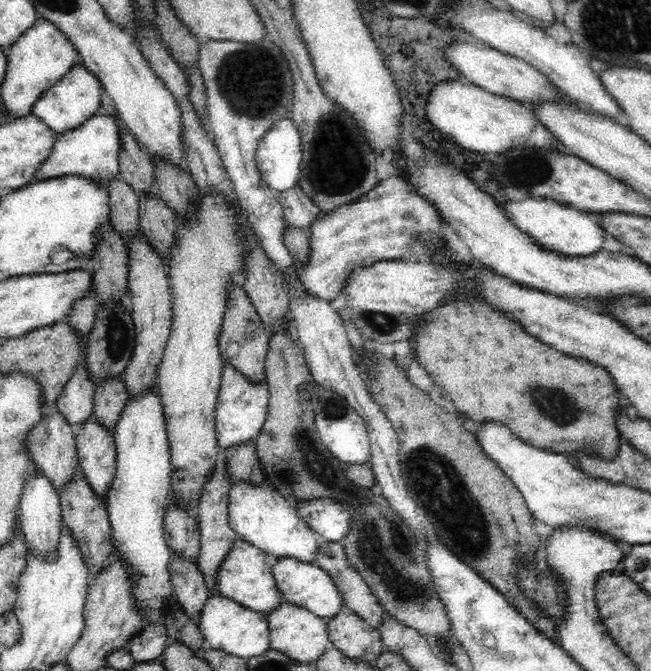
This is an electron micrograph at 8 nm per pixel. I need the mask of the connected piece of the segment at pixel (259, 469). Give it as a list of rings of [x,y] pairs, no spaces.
[[[248,440],[244,444],[234,444],[224,449],[226,472],[234,484],[238,480],[261,484],[265,480],[263,464],[257,459],[255,442]]]

